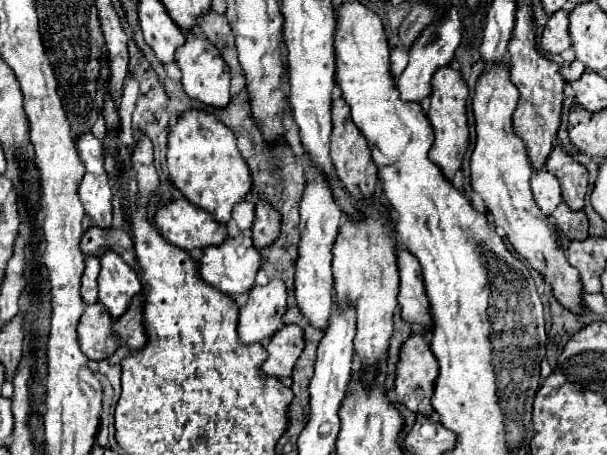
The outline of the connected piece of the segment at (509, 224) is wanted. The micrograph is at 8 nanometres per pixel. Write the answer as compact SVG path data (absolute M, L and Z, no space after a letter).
M487 67L477 81L473 97L477 141L471 155L471 187L485 201L485 207L493 215L493 223L505 231L511 247L553 287L557 301L571 313L581 315L585 307L579 271L569 265L565 253L559 249L557 227L551 225L549 217L537 207L531 193L529 179L533 175L533 167L529 165L525 143L515 135L511 121L517 99L519 91L511 83L507 67Z

